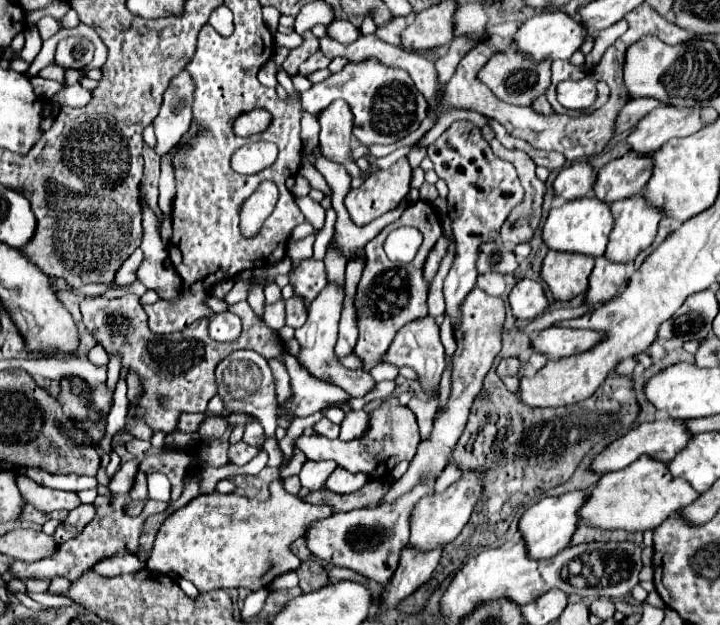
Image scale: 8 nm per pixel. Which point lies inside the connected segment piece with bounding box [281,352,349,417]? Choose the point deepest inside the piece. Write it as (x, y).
(309, 394)

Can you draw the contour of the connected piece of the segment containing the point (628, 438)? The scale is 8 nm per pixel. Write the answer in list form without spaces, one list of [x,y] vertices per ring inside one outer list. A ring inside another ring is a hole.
[[[665,419],[665,421],[641,423],[641,425],[633,427],[631,431],[627,431],[623,437],[609,443],[599,455],[595,455],[591,465],[589,465],[589,471],[597,473],[597,475],[605,475],[609,471],[617,471],[617,469],[627,467],[629,463],[633,463],[641,455],[647,455],[647,457],[651,457],[655,461],[661,461],[661,463],[667,463],[667,461],[671,461],[675,457],[675,451],[679,451],[679,447],[687,445],[687,439],[691,439],[691,435],[685,429],[683,421]]]

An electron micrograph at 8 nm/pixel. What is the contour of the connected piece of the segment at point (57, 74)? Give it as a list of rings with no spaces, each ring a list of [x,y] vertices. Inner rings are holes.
[[[47,65],[45,69],[39,71],[39,75],[47,77],[47,79],[55,79],[55,81],[59,81],[59,83],[65,85],[65,71],[61,67],[57,67],[57,65]]]

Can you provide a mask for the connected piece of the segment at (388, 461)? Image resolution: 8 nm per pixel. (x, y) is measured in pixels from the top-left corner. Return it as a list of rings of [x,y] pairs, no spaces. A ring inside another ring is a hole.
[[[385,399],[383,405],[371,413],[369,431],[363,433],[359,439],[343,443],[341,439],[331,441],[331,439],[323,439],[323,437],[315,437],[315,435],[313,437],[301,435],[295,439],[295,447],[301,449],[307,459],[313,459],[313,461],[331,459],[339,467],[343,467],[351,473],[363,471],[369,477],[377,479],[377,477],[383,477],[385,473],[389,473],[399,461],[411,461],[417,451],[419,441],[421,441],[421,435],[419,435],[415,415],[407,407],[401,407],[397,399]]]

